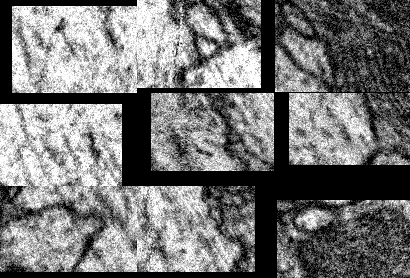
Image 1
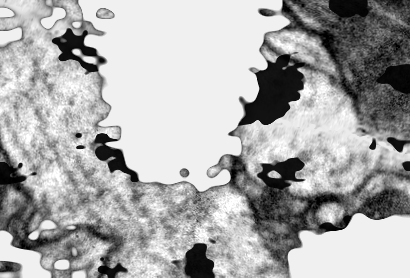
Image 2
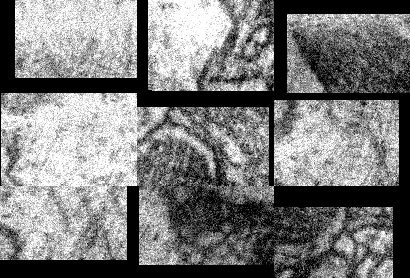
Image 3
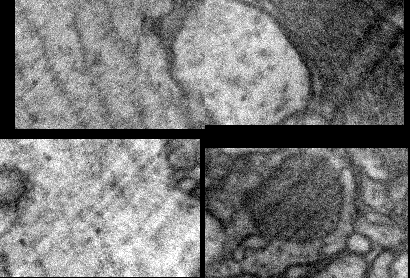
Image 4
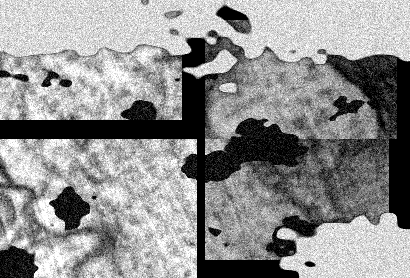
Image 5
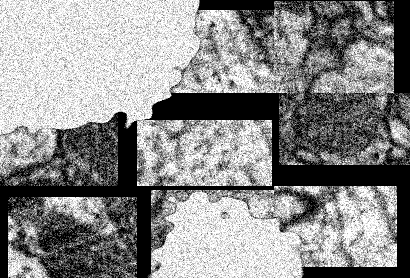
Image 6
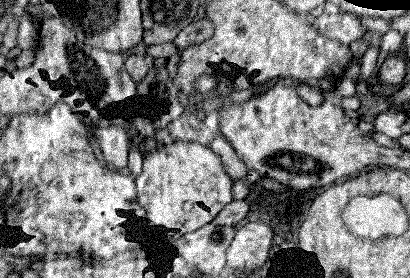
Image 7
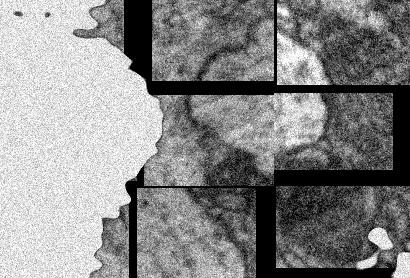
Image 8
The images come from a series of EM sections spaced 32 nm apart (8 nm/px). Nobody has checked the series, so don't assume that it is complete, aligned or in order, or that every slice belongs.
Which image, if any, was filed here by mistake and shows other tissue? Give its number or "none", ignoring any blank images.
7

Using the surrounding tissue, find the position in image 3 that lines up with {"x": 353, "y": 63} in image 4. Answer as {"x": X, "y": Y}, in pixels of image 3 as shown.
{"x": 372, "y": 80}

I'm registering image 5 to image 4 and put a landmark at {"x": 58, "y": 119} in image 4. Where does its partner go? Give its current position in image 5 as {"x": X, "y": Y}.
{"x": 113, "y": 178}

